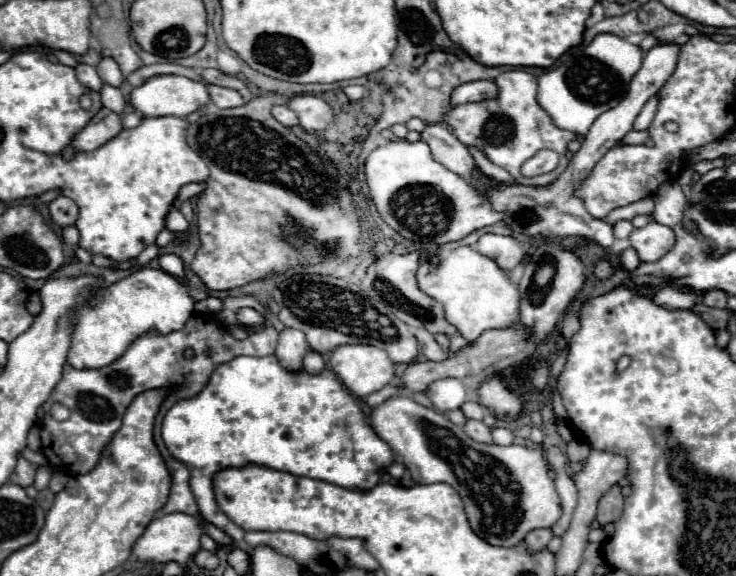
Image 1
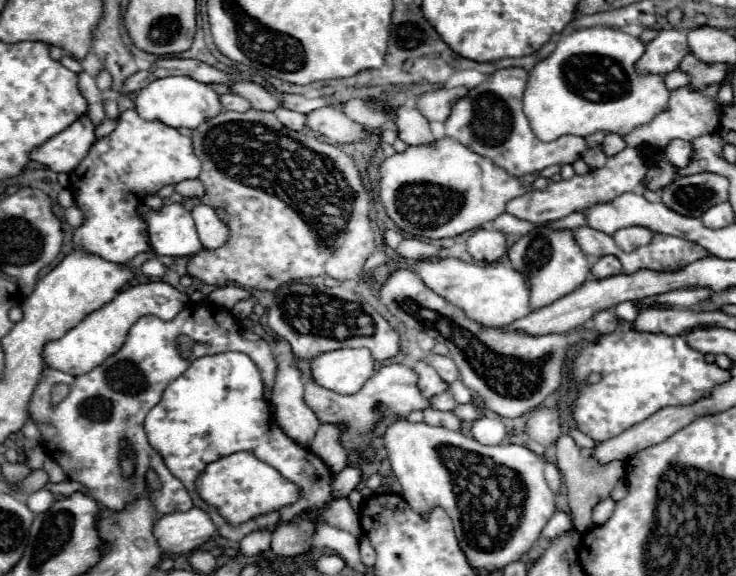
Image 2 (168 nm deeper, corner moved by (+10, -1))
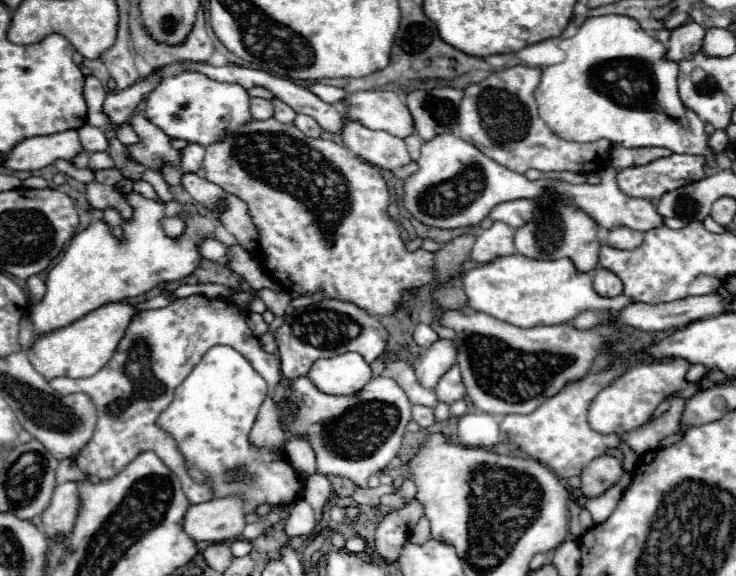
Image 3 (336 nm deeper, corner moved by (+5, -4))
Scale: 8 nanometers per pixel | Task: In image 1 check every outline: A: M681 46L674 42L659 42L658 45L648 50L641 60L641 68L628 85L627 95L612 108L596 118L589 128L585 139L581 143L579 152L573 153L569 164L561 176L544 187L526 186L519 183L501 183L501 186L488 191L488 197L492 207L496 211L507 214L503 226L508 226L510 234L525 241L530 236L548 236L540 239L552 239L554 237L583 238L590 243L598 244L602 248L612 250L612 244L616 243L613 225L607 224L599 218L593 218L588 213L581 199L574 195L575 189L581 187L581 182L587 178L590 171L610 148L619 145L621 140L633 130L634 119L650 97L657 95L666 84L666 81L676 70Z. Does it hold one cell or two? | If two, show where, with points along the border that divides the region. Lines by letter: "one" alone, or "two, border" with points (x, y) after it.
A: one

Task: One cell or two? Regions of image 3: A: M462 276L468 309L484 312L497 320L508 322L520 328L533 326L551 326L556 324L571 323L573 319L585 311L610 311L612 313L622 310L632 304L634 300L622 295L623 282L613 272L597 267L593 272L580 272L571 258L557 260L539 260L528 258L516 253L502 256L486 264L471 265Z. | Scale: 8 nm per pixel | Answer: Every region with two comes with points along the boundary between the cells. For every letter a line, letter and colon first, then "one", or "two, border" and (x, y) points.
A: two, border (593, 272), (592, 287), (600, 295), (606, 297), (621, 295)

